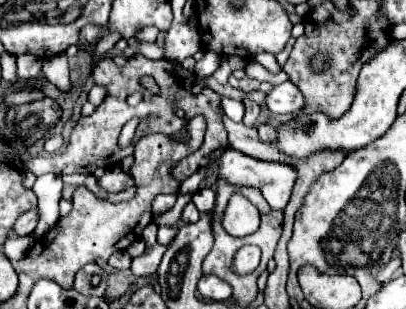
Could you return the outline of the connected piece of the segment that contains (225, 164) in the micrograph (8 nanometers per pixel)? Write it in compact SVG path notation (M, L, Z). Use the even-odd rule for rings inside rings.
M227 148L215 162L211 162L207 166L207 174L211 171L216 172L215 185L219 179L223 178L237 187L259 188L273 210L283 210L287 206L291 190L293 190L293 180L295 180L295 174L297 174L297 172L293 172L293 168L289 168L285 164L267 164L267 162L261 162L261 160L253 160L253 158L249 158L241 152L235 152L233 148Z

